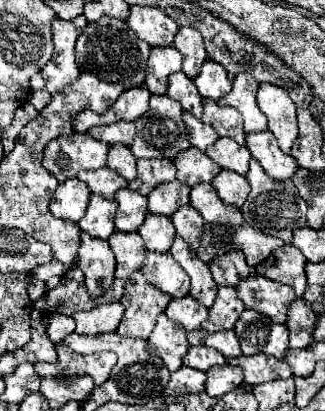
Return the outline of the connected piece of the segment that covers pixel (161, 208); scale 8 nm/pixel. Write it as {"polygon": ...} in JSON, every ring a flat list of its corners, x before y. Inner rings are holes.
{"polygon":[[172,181,172,183,160,183,148,193,148,211,154,215,166,215,170,217,178,207,186,205,190,187]]}

